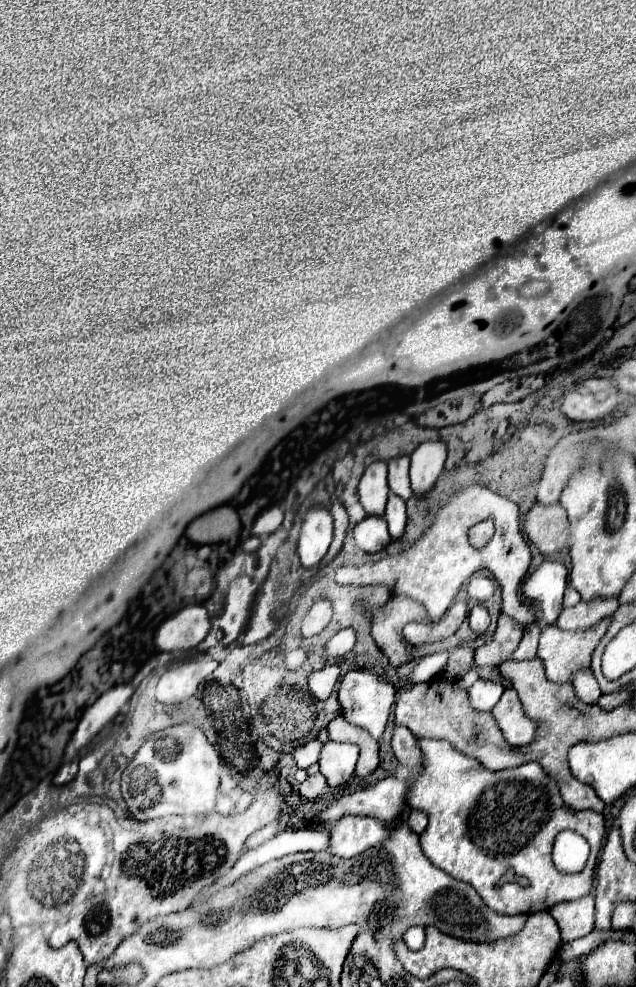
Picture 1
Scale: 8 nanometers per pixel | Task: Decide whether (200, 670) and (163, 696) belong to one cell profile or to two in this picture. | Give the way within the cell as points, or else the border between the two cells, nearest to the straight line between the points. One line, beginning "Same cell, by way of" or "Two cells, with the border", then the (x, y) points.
Same cell, by way of (188, 672)

